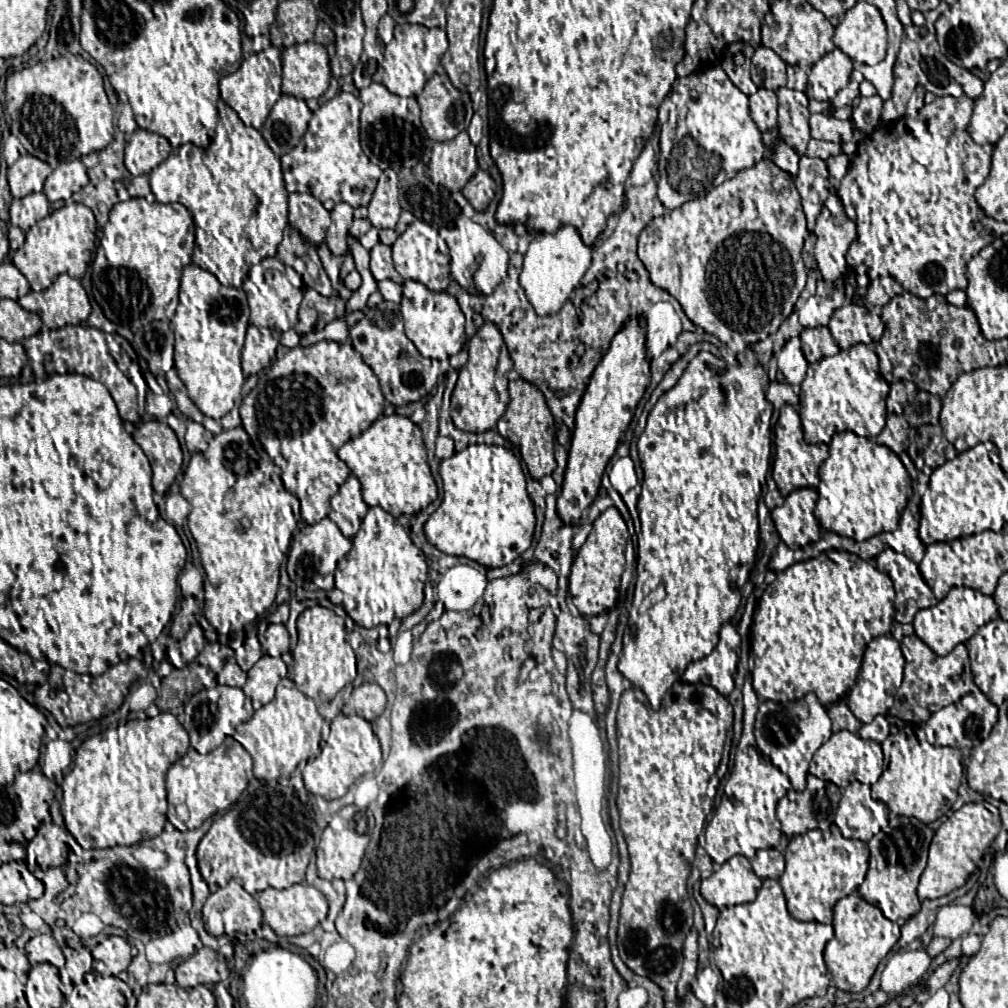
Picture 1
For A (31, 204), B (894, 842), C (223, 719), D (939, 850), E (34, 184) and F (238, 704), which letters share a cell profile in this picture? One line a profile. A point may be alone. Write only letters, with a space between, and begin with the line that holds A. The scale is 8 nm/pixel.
A
B
C F
D
E

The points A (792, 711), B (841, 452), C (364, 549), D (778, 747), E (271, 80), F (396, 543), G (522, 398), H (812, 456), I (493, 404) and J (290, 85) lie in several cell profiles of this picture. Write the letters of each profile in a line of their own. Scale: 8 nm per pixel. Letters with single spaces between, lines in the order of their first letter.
A D
B
C F
E
G
H
I
J

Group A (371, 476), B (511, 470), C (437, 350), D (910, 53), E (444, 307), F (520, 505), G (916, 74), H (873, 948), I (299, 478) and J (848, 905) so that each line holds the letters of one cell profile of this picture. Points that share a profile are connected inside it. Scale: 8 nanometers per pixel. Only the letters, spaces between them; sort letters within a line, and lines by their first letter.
A
B F
C E
D G
H J
I

